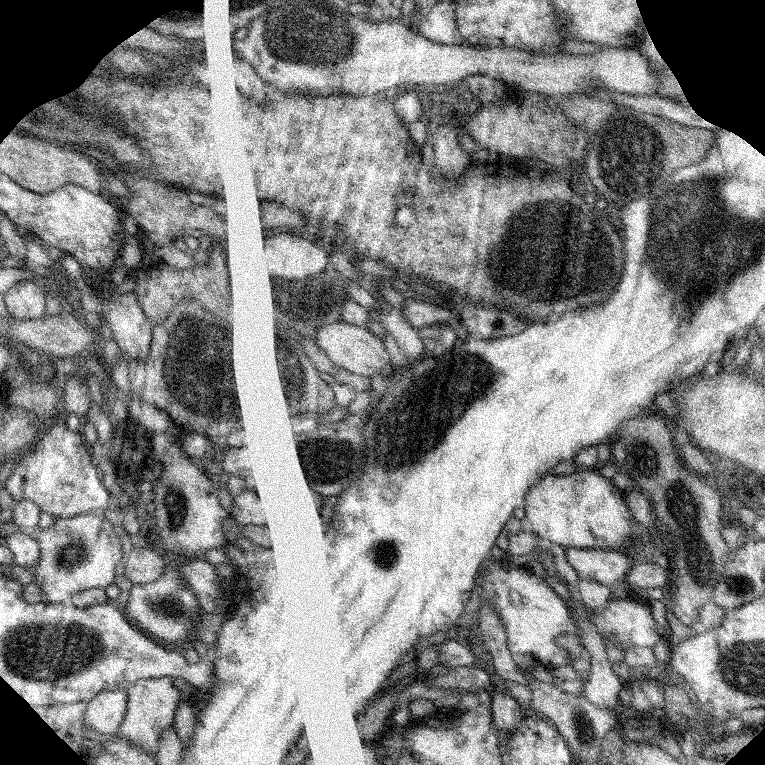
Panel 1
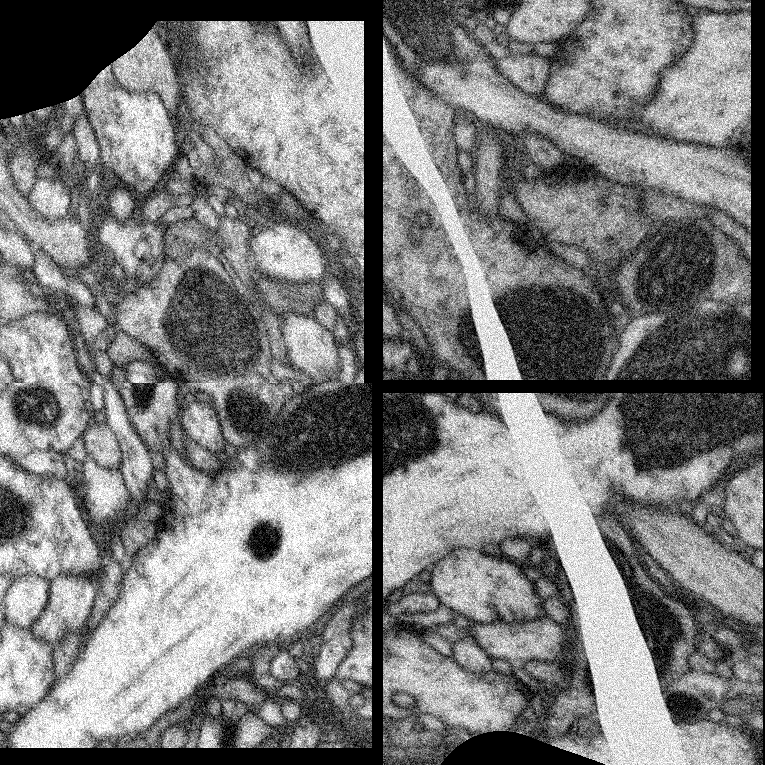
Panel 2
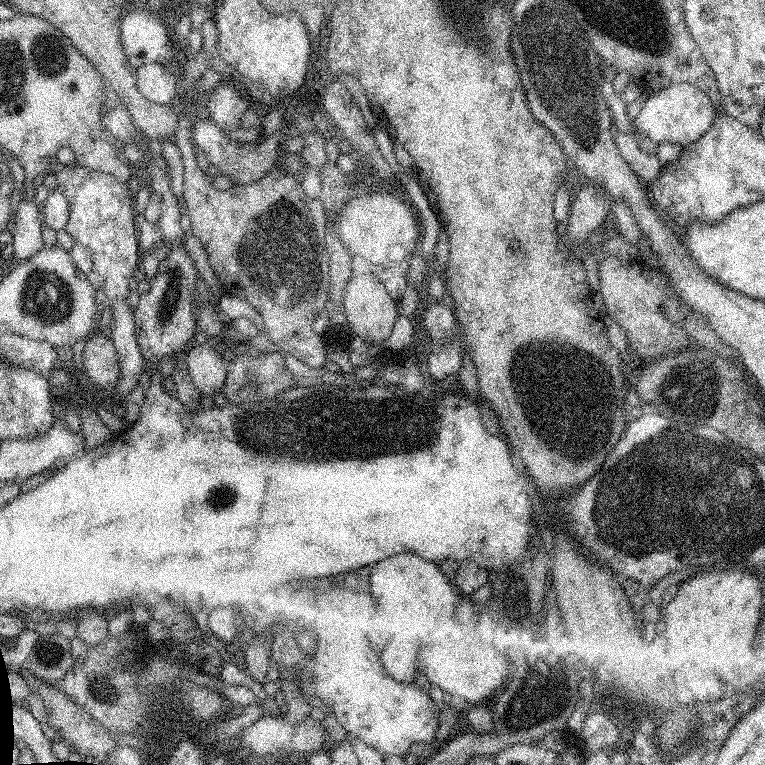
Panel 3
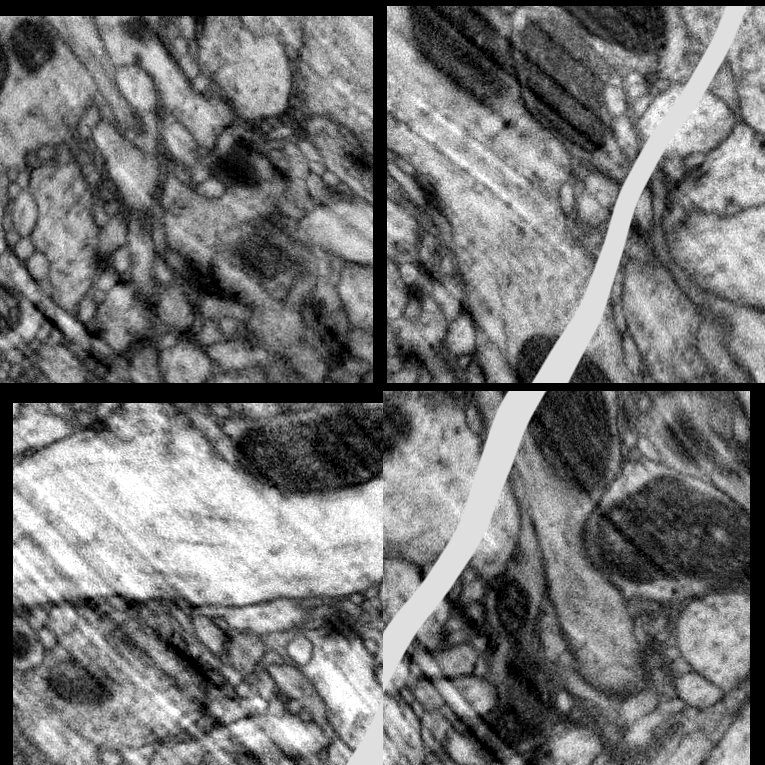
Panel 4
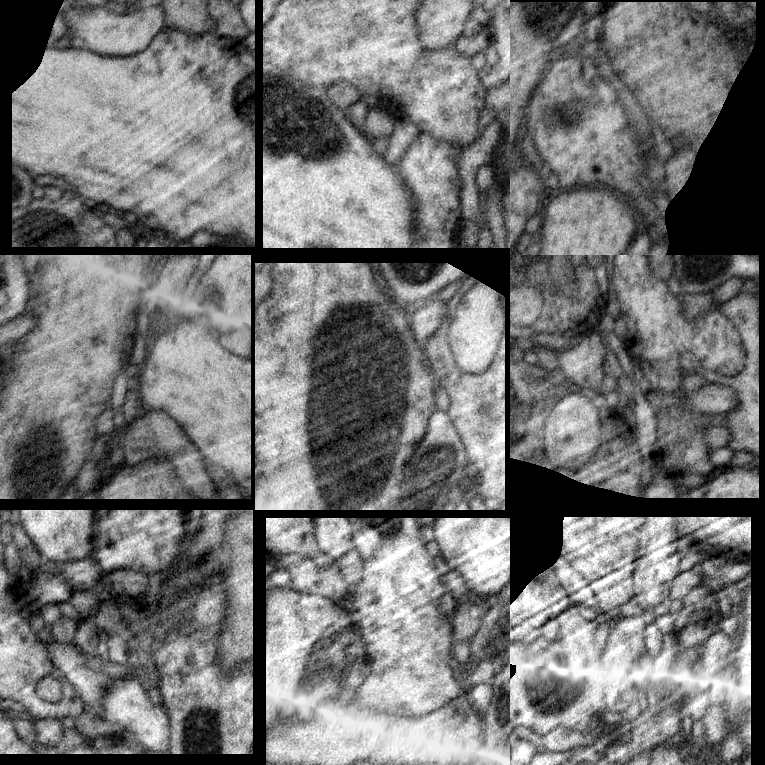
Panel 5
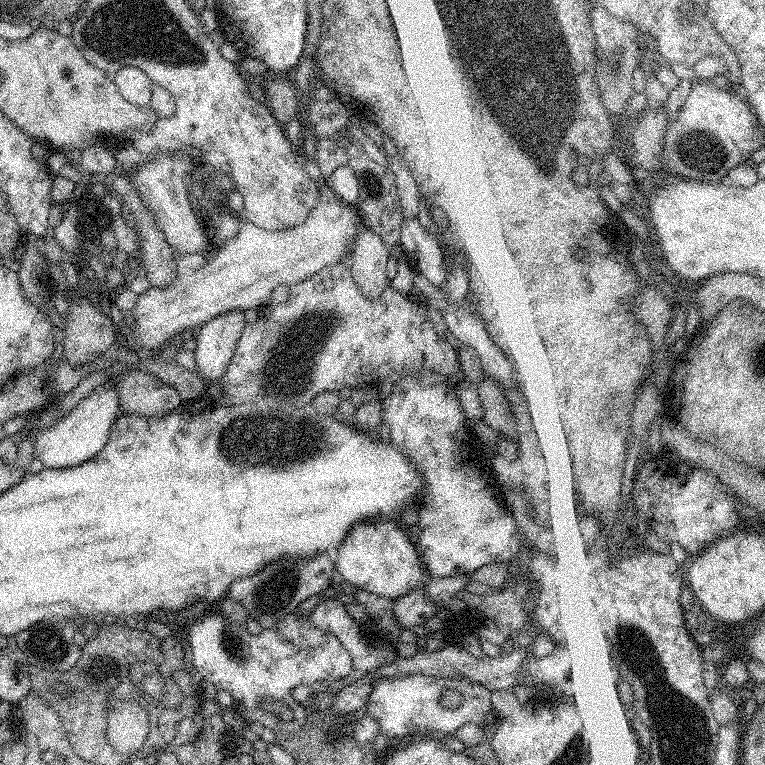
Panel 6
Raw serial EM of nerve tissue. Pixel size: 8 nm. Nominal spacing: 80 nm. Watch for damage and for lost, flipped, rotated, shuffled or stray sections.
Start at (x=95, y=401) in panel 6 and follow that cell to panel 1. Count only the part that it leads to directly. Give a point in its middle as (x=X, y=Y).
(x=151, y=701)

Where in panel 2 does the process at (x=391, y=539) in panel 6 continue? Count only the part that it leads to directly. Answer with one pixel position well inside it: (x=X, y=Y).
(x=480, y=588)

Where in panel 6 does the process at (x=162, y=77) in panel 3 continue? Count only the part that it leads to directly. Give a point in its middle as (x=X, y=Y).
(x=131, y=84)

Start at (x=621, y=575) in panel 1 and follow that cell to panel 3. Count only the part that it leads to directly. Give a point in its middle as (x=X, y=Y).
(x=473, y=673)

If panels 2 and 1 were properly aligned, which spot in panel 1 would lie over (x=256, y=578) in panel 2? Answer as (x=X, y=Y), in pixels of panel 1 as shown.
(x=390, y=592)

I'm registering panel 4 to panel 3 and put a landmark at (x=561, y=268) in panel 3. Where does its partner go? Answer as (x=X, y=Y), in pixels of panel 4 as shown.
(x=568, y=264)

